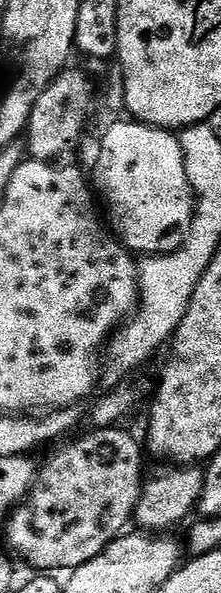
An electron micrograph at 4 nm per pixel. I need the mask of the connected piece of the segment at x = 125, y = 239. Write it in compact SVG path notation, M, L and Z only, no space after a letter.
M139 122L127 123L112 124L105 130L100 140L100 157L96 160L94 188L103 207L104 204L108 207L106 220L111 231L129 252L164 256L183 246L188 233L192 231L192 215L196 213L196 196L186 178L184 151L179 139L167 128L155 128Z

